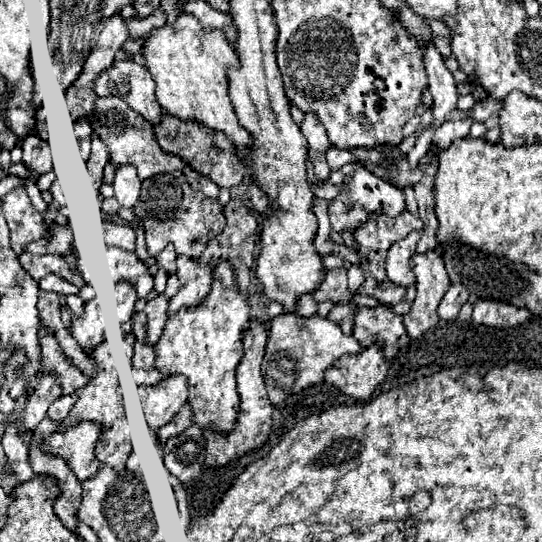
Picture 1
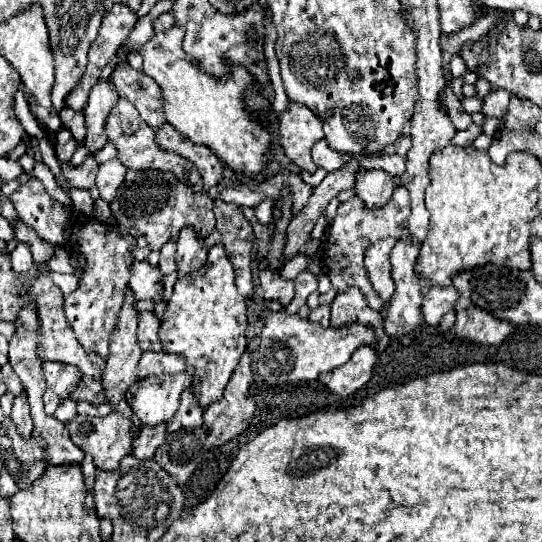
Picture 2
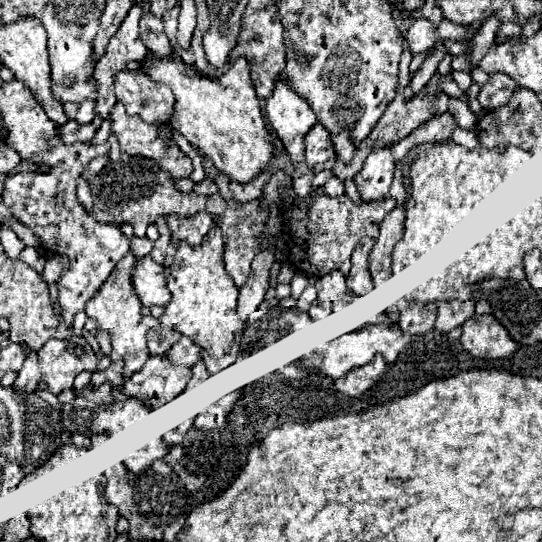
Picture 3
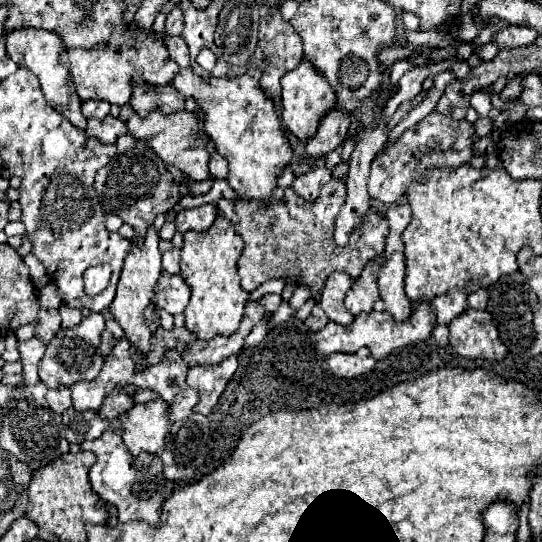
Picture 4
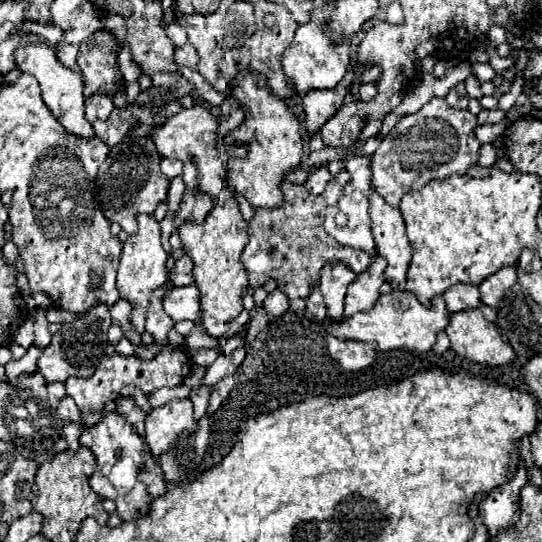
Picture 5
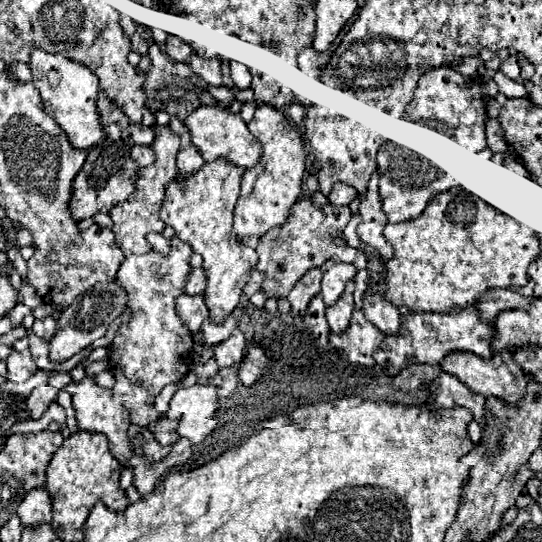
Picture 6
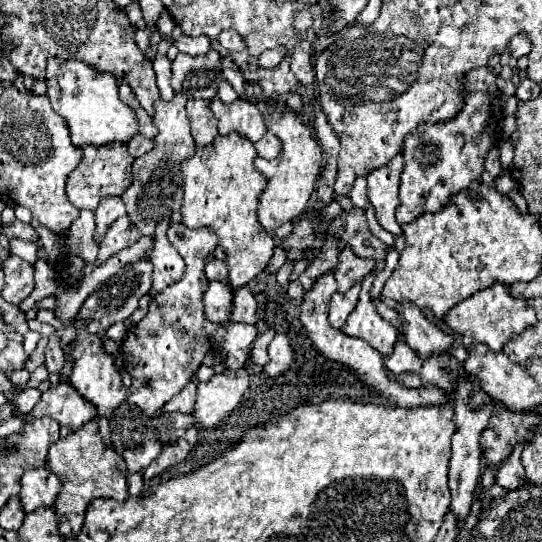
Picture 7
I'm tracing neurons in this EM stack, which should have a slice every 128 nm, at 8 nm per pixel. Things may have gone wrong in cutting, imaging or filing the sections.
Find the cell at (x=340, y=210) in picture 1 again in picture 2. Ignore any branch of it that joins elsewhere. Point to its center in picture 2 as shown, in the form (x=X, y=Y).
(x=375, y=188)

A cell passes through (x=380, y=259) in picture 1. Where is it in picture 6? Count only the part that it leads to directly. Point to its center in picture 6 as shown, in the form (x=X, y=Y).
(x=289, y=252)

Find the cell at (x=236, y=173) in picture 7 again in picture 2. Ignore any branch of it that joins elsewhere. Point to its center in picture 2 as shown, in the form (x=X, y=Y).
(x=205, y=320)

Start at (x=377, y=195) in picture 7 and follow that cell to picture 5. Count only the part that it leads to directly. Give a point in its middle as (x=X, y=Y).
(x=389, y=227)

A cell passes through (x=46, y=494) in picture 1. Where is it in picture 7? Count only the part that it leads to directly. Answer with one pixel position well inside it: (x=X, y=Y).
(x=89, y=469)

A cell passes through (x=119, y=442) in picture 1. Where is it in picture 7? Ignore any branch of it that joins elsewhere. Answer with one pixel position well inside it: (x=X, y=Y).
(x=157, y=192)

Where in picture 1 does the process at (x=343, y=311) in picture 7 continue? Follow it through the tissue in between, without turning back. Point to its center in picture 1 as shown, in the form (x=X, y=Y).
(x=398, y=261)

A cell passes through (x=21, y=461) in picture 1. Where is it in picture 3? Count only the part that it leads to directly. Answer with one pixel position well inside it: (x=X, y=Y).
(x=29, y=378)

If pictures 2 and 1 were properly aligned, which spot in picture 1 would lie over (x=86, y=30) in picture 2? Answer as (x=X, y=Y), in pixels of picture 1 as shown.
(x=93, y=28)

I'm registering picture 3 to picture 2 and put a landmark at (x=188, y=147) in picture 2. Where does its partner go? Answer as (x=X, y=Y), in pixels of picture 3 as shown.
(x=178, y=143)

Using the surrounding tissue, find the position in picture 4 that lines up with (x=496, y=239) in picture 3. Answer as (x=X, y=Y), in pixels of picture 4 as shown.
(x=495, y=227)

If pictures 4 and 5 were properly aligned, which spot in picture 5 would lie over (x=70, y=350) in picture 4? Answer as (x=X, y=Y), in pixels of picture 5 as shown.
(x=70, y=356)

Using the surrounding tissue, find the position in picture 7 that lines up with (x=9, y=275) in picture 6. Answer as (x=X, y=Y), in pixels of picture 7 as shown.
(x=19, y=268)

